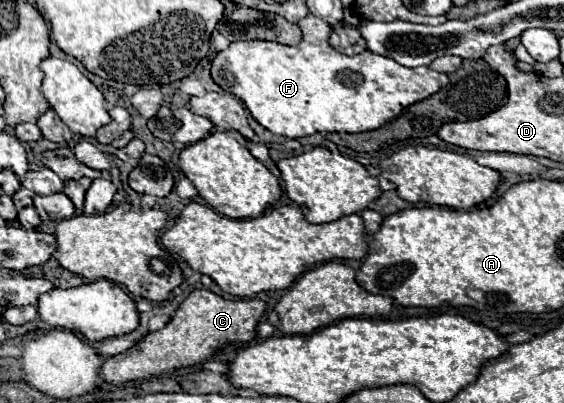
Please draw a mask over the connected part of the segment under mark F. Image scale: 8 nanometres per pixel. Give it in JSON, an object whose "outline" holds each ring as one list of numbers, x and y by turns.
{"outline":[[306,16,298,22,302,28,302,42,296,46,284,46,278,42,232,42,226,50,218,52,212,60,212,78,222,88,238,96,256,122,260,122,264,128,268,128,272,134,288,136,288,138,302,138,310,136,314,132,326,134,326,132,366,132,376,130,390,118,398,116,406,106,424,100,438,90,442,90,448,84,448,76,442,72,436,72,432,68,420,66,420,68,406,68,394,62,392,58,374,54,370,50,346,56,340,54,330,46,330,34,332,26,316,16]]}

